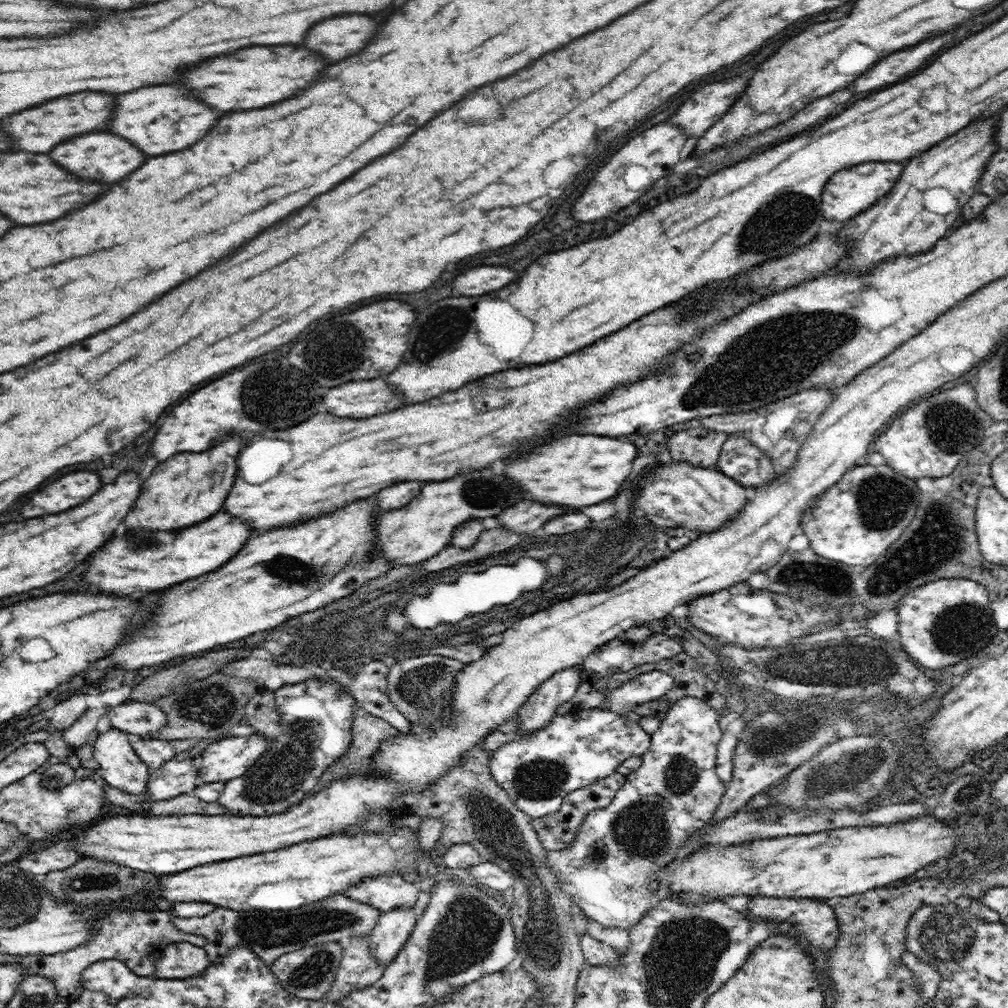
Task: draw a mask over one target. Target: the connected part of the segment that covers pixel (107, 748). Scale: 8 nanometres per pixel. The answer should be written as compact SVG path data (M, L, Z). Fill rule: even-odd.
M111 727L107 732L99 733L95 740L93 748L94 756L101 766L103 780L113 788L123 792L140 795L140 798L146 799L146 790L148 790L148 778L150 778L150 768L146 766L134 751L128 733L120 729Z

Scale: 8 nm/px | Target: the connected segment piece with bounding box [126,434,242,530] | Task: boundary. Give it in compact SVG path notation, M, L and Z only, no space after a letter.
M232 434L232 436L226 436L218 446L210 448L208 452L182 452L182 454L172 456L172 460L160 462L154 468L152 476L144 482L140 496L138 496L132 512L126 518L126 526L128 528L142 526L142 528L148 528L148 530L176 530L176 528L186 528L186 526L204 522L206 518L216 514L226 500L224 492L230 492L230 488L236 480L236 472L238 472L236 470L238 468L236 466L236 456L240 452L240 444L242 444L240 434Z

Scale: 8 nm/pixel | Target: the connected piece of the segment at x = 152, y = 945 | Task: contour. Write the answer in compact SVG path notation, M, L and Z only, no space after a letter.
M114 910L108 912L101 920L94 922L95 934L88 938L86 944L76 946L68 952L56 954L26 954L26 956L8 956L2 963L20 965L26 968L27 975L40 975L54 981L56 993L68 997L70 1000L78 998L81 994L81 976L85 968L100 959L121 960L132 972L138 976L153 976L155 962L170 943L189 942L199 947L206 947L205 938L190 933L181 932L172 924L172 915L169 910L135 911Z

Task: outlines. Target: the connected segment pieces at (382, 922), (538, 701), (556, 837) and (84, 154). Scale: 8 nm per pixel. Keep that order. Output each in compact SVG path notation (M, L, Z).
M412 907L393 908L388 912L383 912L378 917L377 924L370 934L370 953L374 955L374 959L378 963L382 963L382 967L385 968L390 961L396 958L396 953L404 946L410 934L412 934L419 918L420 916L416 915Z
M572 666L556 672L552 678L539 684L519 710L516 736L527 735L545 724L571 701L581 682L582 666Z
M614 772L611 776L592 784L586 788L578 788L578 790L570 792L570 794L564 797L558 812L541 816L540 818L532 820L532 826L537 832L542 846L546 851L561 851L568 848L568 845L574 840L577 835L578 829L587 815L587 812L596 810L597 808L604 808L608 806L612 799L616 796L616 793L627 782L627 776L620 772Z
M108 132L76 136L60 146L56 146L50 152L50 158L54 158L54 162L60 164L62 168L66 168L68 172L72 172L88 182L106 182L106 184L126 178L136 168L140 168L140 164L144 164L144 160L146 160L146 156L138 148L134 148L134 144L128 144L128 140L124 140L116 134L108 134Z

